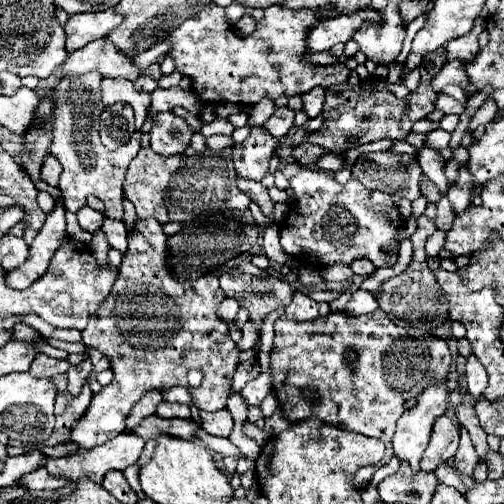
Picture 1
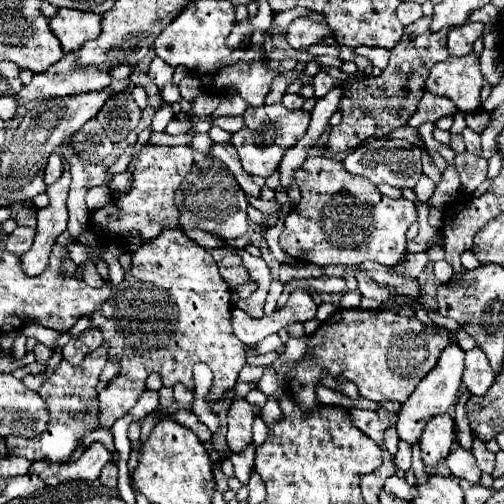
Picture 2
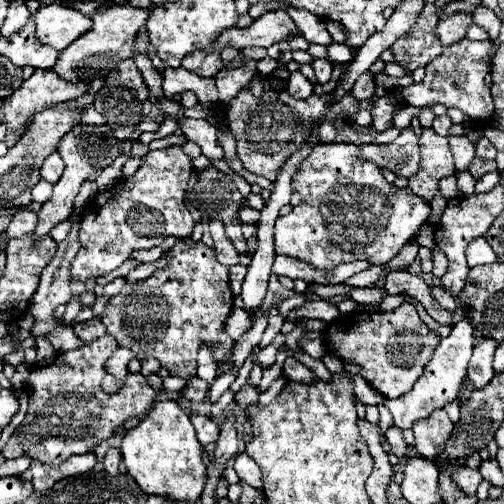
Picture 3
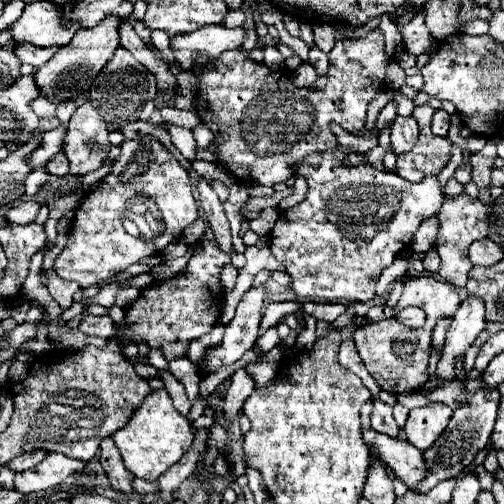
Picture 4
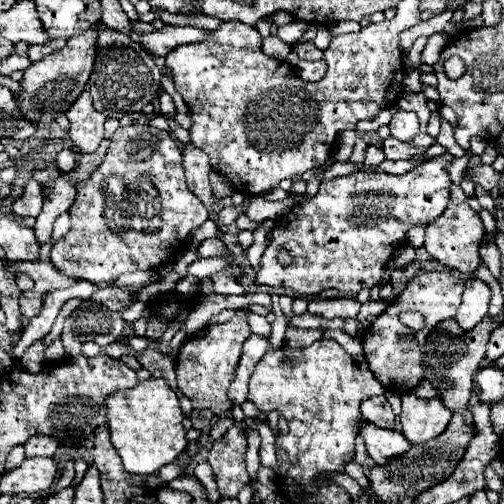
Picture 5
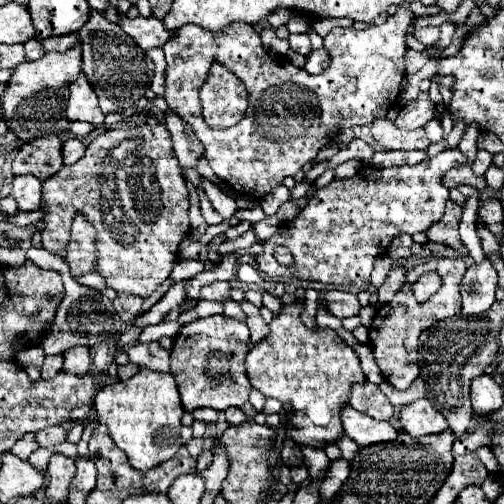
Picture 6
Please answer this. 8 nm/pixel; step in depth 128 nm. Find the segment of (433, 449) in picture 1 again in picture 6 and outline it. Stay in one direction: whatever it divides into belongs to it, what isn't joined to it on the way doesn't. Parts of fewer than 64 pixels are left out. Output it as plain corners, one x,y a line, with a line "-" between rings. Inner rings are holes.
420,398
416,402
402,406
400,424
402,424
402,430
414,438
428,436
428,434
440,434
448,430
446,418
430,404
428,398

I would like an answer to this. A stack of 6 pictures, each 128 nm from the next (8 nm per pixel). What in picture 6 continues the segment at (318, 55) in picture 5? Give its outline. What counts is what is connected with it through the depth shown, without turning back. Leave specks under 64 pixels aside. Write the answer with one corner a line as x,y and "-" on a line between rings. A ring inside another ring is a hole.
290,34
288,38
290,42
290,48
302,56
308,56
312,52
312,46
310,46
310,38
308,34

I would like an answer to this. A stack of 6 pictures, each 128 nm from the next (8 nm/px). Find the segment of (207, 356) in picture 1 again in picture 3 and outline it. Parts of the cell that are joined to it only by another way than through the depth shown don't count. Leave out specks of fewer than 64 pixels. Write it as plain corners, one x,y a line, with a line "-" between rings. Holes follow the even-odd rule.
190,236
176,238
174,246
162,254
168,256
164,268
146,280
126,284
110,298
106,312
100,316
108,334
116,338
118,346
130,348
140,362
156,358
162,368
168,368
170,376
186,380
196,372
196,354
202,344
212,348
218,366
232,362
234,340
224,330
234,304
228,268
218,264
214,248
208,248
204,242
194,242

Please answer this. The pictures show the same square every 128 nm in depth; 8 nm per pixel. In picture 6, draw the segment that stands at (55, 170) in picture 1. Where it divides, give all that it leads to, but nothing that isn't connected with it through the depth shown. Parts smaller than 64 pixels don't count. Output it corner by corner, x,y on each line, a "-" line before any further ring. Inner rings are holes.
72,138
72,140
66,140
64,146
62,146
62,162
64,164
74,164
76,160
80,160
84,156
84,142
80,138

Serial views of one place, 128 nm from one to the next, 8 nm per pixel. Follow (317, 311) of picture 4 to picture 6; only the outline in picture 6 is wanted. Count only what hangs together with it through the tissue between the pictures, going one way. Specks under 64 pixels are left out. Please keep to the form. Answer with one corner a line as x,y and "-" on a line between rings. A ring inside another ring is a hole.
330,290
324,296
324,306
330,314
336,318
348,318
348,316
358,316
360,312
360,302
356,294
352,292
342,292
342,290

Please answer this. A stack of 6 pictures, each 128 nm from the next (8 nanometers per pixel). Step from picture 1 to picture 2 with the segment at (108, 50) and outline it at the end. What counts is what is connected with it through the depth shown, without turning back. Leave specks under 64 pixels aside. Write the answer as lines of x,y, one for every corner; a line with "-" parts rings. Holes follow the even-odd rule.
66,54
52,68
42,74
34,74
32,82
18,94
18,102
34,102
56,96
70,96
88,90
102,90
112,84
110,70
94,64
76,64
74,54

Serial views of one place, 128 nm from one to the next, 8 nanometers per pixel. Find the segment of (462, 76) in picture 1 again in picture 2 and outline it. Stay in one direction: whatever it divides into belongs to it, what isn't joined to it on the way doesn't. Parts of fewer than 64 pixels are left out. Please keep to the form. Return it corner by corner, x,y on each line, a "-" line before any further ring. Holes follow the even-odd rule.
478,54
448,56
448,60
434,64
426,80
430,94
450,98
458,110
472,114
480,108
480,62

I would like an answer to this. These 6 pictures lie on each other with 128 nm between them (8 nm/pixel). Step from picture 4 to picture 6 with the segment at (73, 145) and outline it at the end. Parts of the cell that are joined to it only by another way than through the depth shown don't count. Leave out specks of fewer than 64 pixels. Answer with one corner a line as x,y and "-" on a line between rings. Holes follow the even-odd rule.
80,74
78,80
70,86
70,100
68,100
66,116
68,120
82,120
82,122
92,124
94,134
102,132
104,128
104,114
100,112
94,88
88,84
84,74

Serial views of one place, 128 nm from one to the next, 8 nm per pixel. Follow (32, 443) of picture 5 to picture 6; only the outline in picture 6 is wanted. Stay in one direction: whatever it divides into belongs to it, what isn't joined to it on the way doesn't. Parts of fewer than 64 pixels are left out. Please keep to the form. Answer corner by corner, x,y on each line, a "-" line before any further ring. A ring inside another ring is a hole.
48,426
48,428
40,430
40,432
36,432
34,440
42,448
56,446
56,444
62,444
66,440
66,430
62,426

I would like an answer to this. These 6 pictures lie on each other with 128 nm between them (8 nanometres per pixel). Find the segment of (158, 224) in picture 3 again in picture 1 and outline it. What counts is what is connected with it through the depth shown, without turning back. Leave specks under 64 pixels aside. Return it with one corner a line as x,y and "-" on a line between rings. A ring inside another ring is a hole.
142,148
126,172
126,198
134,204
138,218
156,218
158,222
168,222
168,208
164,204
164,190
172,174
182,166
182,156
160,156
152,148

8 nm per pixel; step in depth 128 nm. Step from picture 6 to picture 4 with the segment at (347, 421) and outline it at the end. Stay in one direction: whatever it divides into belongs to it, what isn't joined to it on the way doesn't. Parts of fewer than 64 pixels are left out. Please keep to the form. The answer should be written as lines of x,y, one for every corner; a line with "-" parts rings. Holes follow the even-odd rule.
371,427
362,429
364,440
372,444
378,452
382,462
394,470
394,474
412,490
418,492
418,484
426,478
428,468
424,462
424,454
400,438
390,438
386,434
380,434

